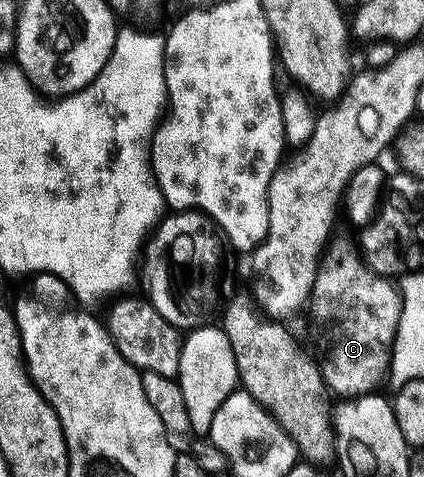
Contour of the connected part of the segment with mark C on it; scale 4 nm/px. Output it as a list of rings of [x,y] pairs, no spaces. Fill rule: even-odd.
[[[329,247],[319,263],[318,276],[308,304],[315,324],[322,330],[326,350],[320,367],[327,387],[339,396],[353,398],[369,395],[389,373],[390,353],[393,351],[396,330],[402,313],[402,297],[399,289],[387,277],[374,273],[364,263],[355,247]]]

